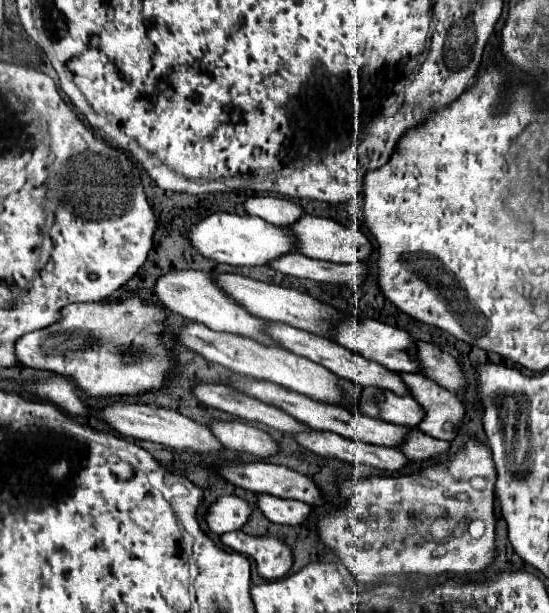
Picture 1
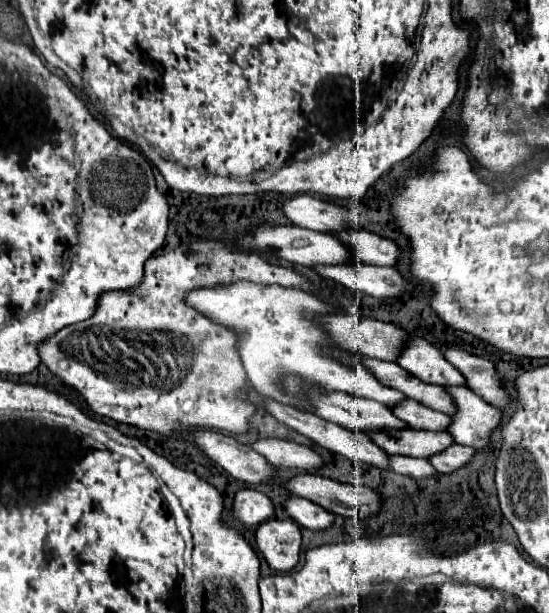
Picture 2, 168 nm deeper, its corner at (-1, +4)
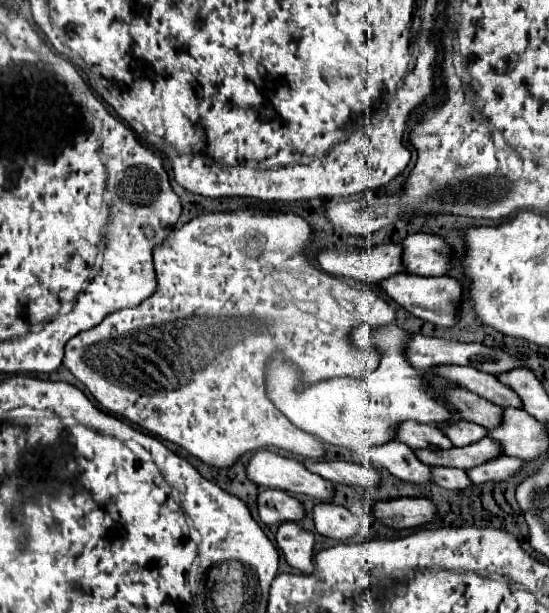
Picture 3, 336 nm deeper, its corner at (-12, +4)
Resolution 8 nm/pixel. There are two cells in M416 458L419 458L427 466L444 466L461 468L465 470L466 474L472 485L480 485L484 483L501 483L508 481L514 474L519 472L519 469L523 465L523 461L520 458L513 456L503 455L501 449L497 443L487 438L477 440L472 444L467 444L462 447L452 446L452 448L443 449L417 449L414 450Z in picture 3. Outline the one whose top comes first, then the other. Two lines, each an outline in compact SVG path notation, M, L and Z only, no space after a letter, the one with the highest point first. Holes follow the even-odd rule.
M487 438L477 440L472 444L462 447L452 446L443 449L417 449L414 450L416 458L419 458L427 466L444 466L467 470L484 463L495 456L503 455L497 443Z
M501 455L492 457L492 459L467 469L465 472L469 480L472 481L472 485L488 482L501 483L508 481L514 474L517 474L522 465L523 461L520 458Z

